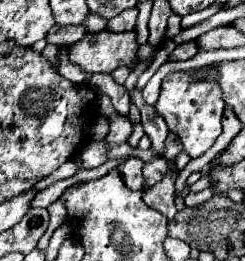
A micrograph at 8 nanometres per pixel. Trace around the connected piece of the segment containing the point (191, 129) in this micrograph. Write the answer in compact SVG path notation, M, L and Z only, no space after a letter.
M197 70L173 72L165 76L155 110L167 122L169 132L179 136L185 152L191 158L197 158L203 152L207 152L215 144L217 136L221 134L221 116L223 116L225 102L221 96L221 88L217 88L213 80L193 80L193 76L197 76Z

